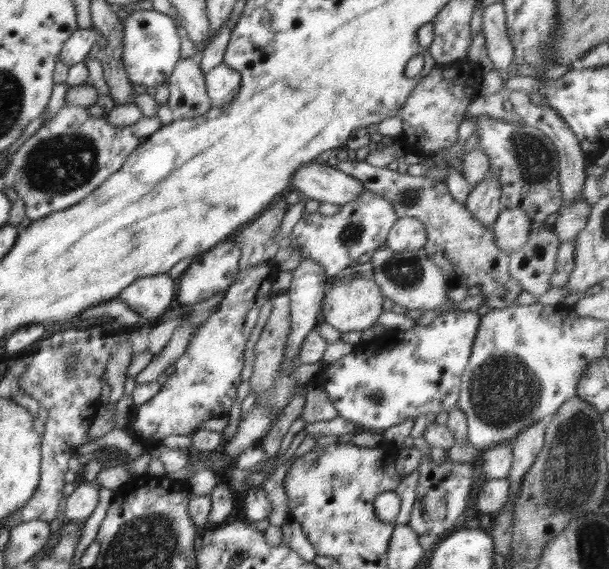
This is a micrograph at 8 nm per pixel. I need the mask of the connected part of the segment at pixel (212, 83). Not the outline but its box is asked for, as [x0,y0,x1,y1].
[205,62,241,107]

